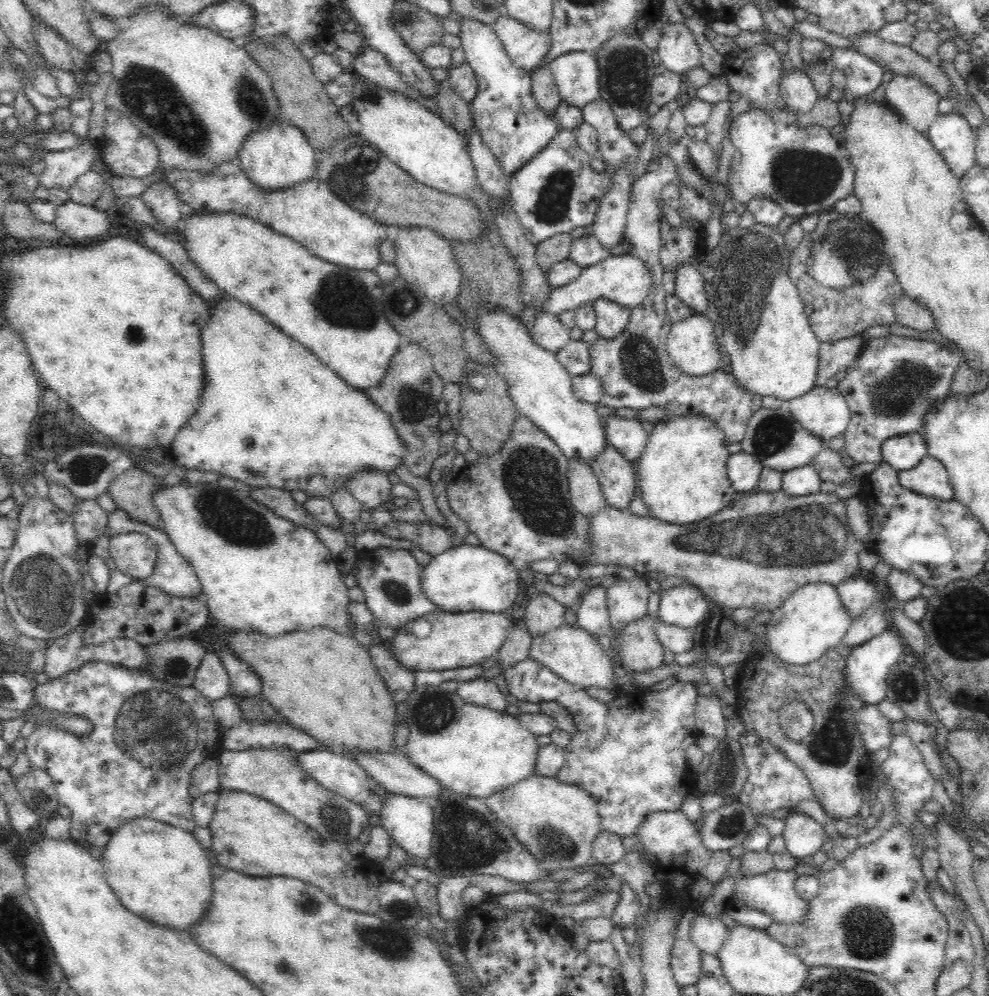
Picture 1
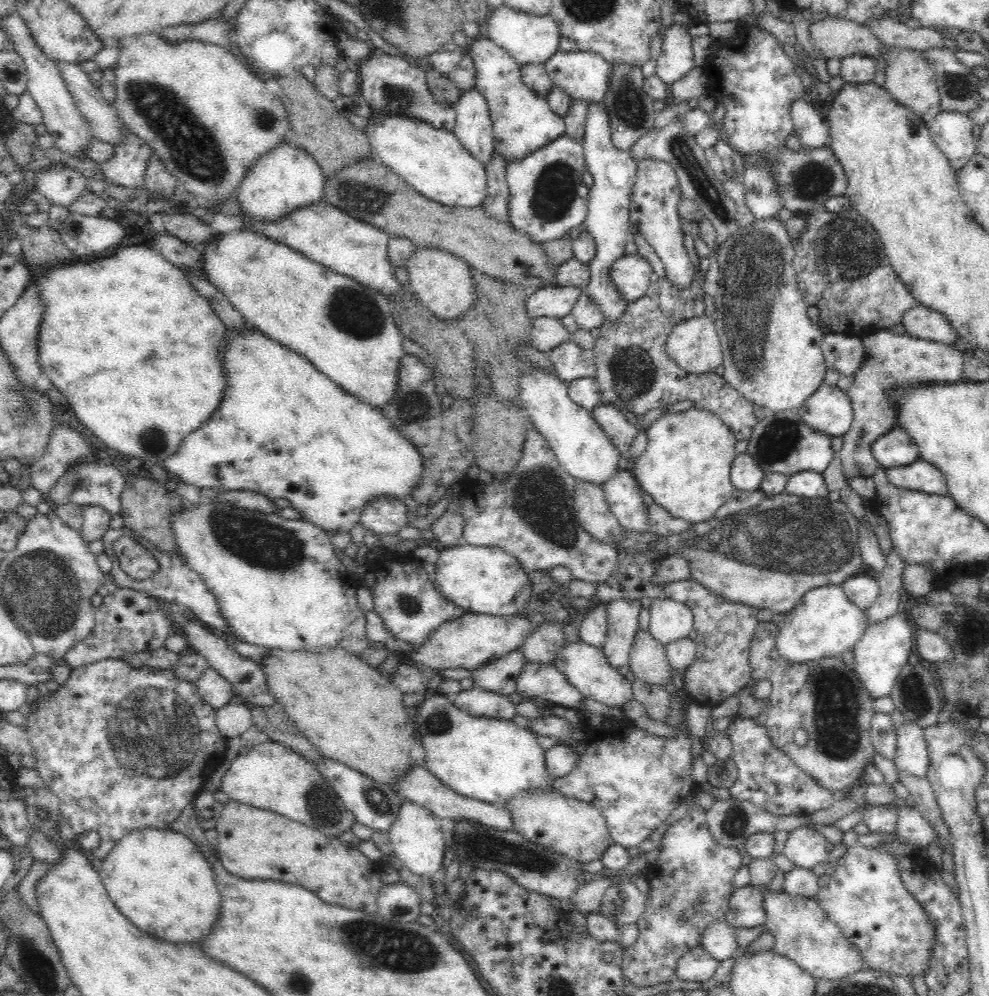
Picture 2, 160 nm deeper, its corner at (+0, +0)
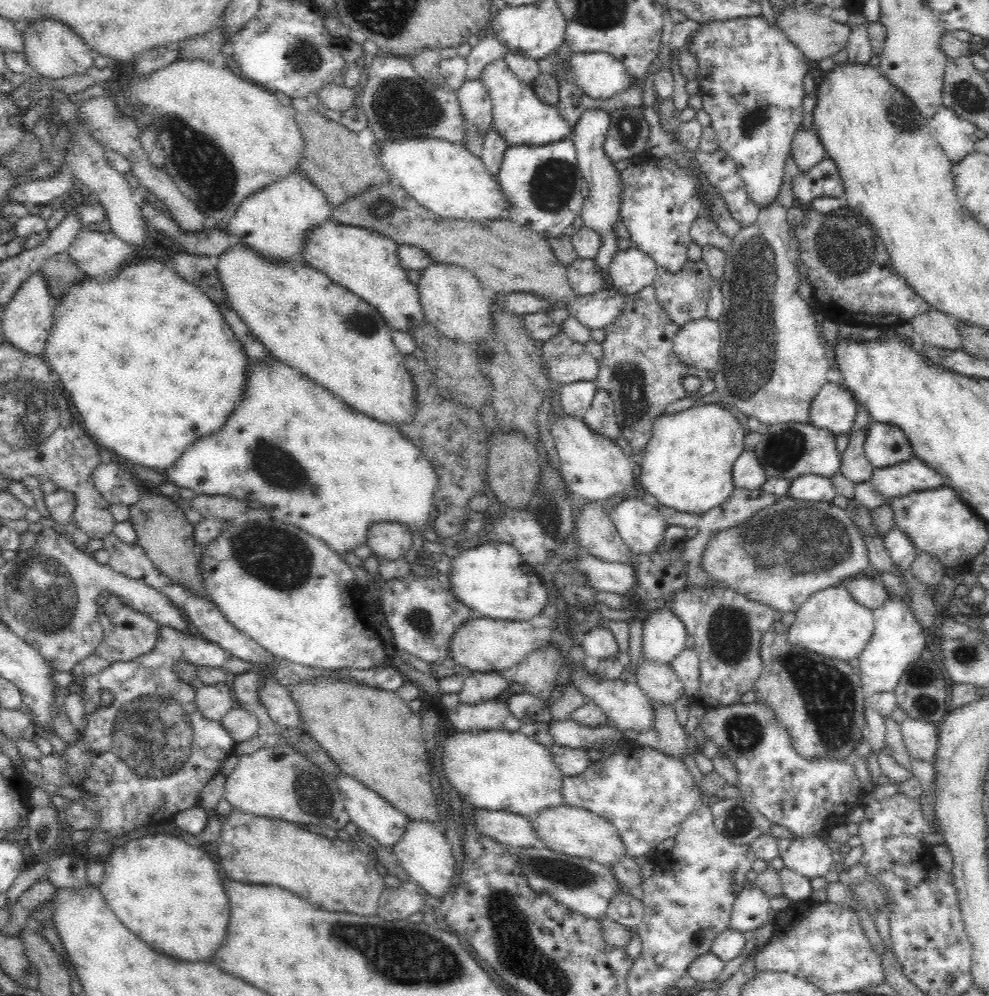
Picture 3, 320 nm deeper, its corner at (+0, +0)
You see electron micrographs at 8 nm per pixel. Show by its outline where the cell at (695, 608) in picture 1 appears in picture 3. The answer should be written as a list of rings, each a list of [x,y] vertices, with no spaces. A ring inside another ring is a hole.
[[[667,606],[652,611],[642,621],[642,657],[657,664],[668,664],[684,649],[687,638],[686,628]]]

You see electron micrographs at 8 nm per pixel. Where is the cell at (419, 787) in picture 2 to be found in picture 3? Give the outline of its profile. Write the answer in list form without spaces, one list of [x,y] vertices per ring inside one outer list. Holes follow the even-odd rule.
[[[476,809],[473,820],[482,834],[514,850],[543,846],[531,821],[526,817],[498,810]]]

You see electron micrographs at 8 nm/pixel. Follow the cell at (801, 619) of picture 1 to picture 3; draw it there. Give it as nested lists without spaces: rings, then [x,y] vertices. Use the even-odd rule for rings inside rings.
[[[841,583],[810,595],[796,612],[794,624],[788,630],[788,643],[802,646],[823,658],[852,661],[859,658],[864,647],[872,640],[875,621],[871,609],[856,603],[849,590]]]

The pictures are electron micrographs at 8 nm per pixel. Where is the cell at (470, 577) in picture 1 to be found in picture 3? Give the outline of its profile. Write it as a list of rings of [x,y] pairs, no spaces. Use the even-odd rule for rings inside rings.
[[[491,540],[474,548],[464,549],[461,554],[451,560],[449,572],[452,589],[458,601],[468,606],[474,615],[493,620],[528,622],[542,616],[549,602],[548,592],[550,587],[542,584],[542,579],[537,575],[531,564],[528,564],[521,554],[507,542]]]

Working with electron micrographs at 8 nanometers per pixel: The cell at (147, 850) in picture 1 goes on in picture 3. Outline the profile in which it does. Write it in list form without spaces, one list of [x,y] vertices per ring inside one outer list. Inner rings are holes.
[[[146,835],[112,850],[101,862],[104,866],[104,877],[99,885],[102,899],[129,931],[157,953],[186,962],[214,962],[214,952],[227,935],[230,906],[224,894],[223,873],[200,846],[191,846],[177,837]]]

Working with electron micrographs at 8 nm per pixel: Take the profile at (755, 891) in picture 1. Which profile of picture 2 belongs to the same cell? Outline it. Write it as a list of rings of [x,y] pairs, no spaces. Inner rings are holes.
[[[762,887],[762,892],[767,914],[765,926],[772,933],[774,942],[771,950],[774,953],[784,955],[816,980],[840,980],[866,969],[855,944],[828,918],[814,898],[793,896],[786,891],[770,892],[767,887]]]

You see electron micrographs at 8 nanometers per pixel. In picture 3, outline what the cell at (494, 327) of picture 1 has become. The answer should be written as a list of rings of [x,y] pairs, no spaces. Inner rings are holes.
[[[564,413],[558,418],[549,420],[550,432],[560,457],[561,475],[569,490],[575,495],[588,501],[605,502],[611,496],[622,496],[634,484],[634,467],[621,447],[613,439],[606,438],[592,431],[582,417],[570,417]]]

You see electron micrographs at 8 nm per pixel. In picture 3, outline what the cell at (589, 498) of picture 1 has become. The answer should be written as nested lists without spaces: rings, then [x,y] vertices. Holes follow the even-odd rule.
[[[588,501],[584,511],[576,520],[578,546],[580,551],[604,562],[631,564],[632,553],[616,531],[609,514],[602,507],[602,501]]]

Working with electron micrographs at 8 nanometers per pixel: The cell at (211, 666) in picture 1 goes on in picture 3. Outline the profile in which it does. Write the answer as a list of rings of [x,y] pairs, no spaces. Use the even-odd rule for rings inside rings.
[[[229,684],[212,686],[201,685],[194,690],[196,706],[202,716],[212,721],[221,722],[222,717],[233,707],[236,701]]]

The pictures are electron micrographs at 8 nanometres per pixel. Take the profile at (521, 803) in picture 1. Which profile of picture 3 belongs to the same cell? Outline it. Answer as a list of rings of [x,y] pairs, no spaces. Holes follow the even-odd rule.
[[[562,805],[530,815],[528,819],[538,838],[543,842],[543,846],[554,850],[554,852],[569,857],[589,858],[594,862],[608,866],[612,866],[623,856],[628,855],[618,829],[605,818],[586,809]]]

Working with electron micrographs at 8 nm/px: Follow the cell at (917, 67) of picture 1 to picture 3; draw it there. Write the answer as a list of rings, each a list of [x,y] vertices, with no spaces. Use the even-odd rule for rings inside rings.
[[[801,1],[795,6],[784,2],[783,7],[774,11],[774,14],[774,24],[810,60],[820,61],[826,56],[836,54],[836,51],[847,42],[850,36],[850,23],[841,24],[831,20],[829,13],[810,11]]]

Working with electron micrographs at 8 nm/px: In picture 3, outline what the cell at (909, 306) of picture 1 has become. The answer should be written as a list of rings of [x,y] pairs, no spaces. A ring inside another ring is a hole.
[[[932,309],[911,318],[908,322],[914,328],[916,339],[922,340],[928,346],[948,350],[963,348],[963,338],[955,325],[955,320],[945,312]]]

